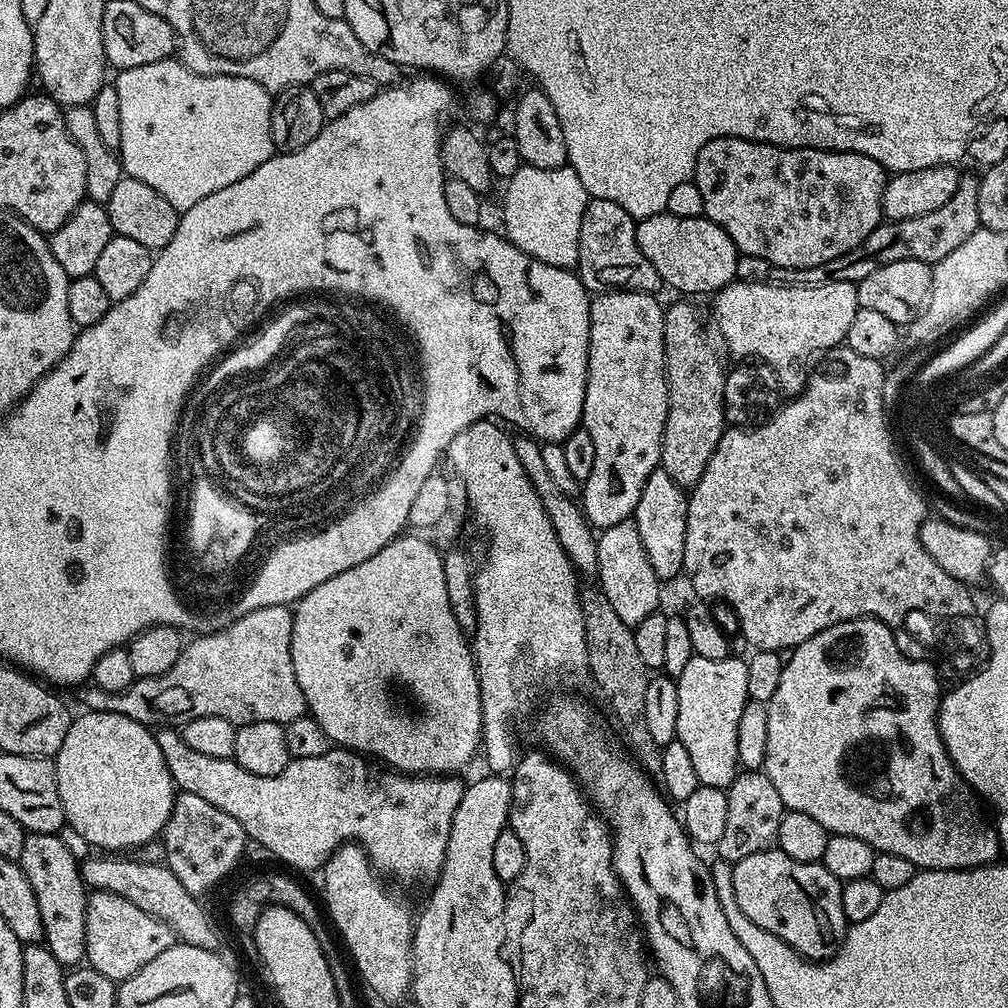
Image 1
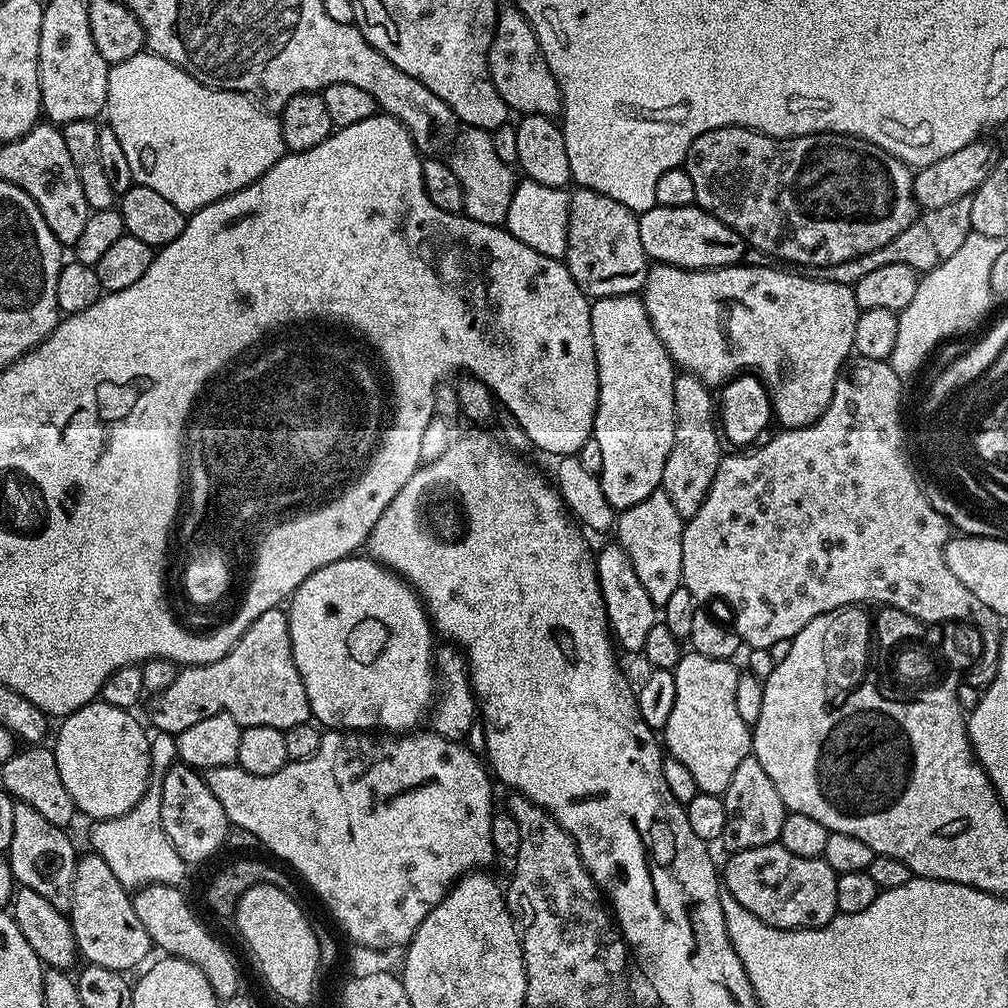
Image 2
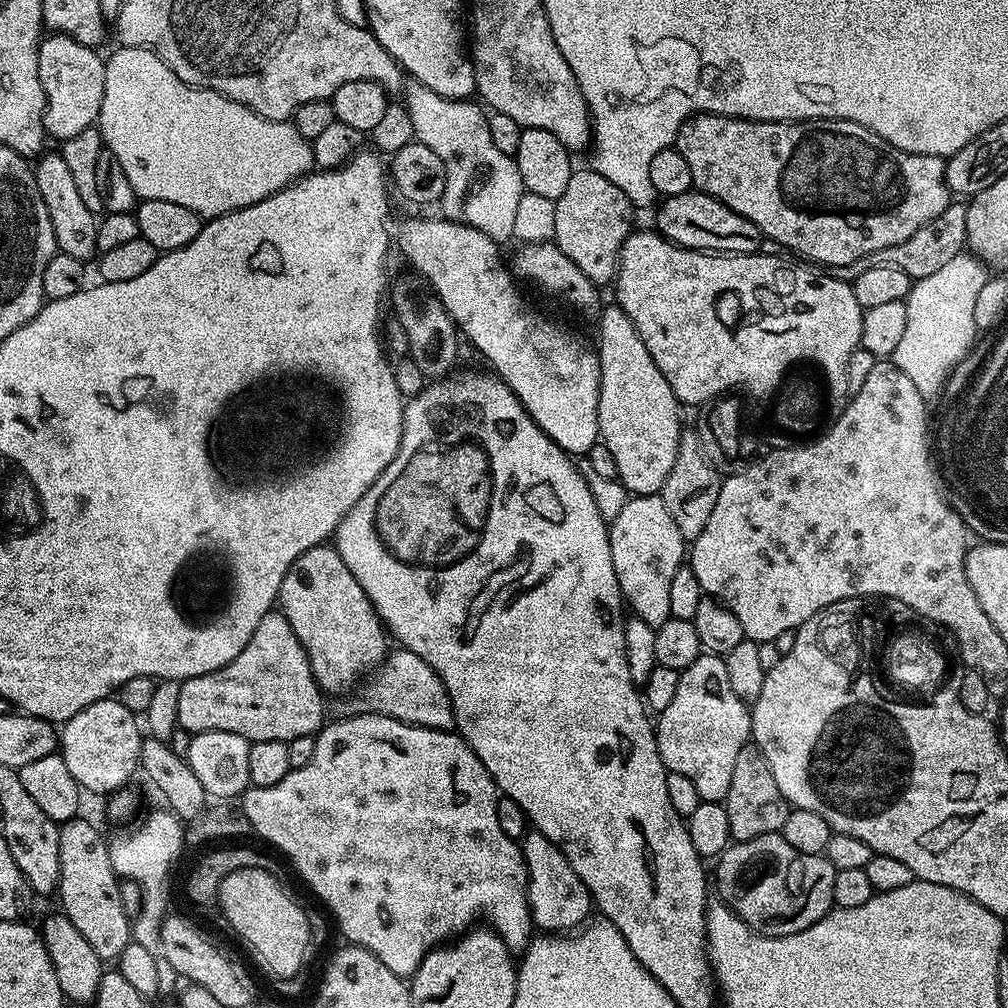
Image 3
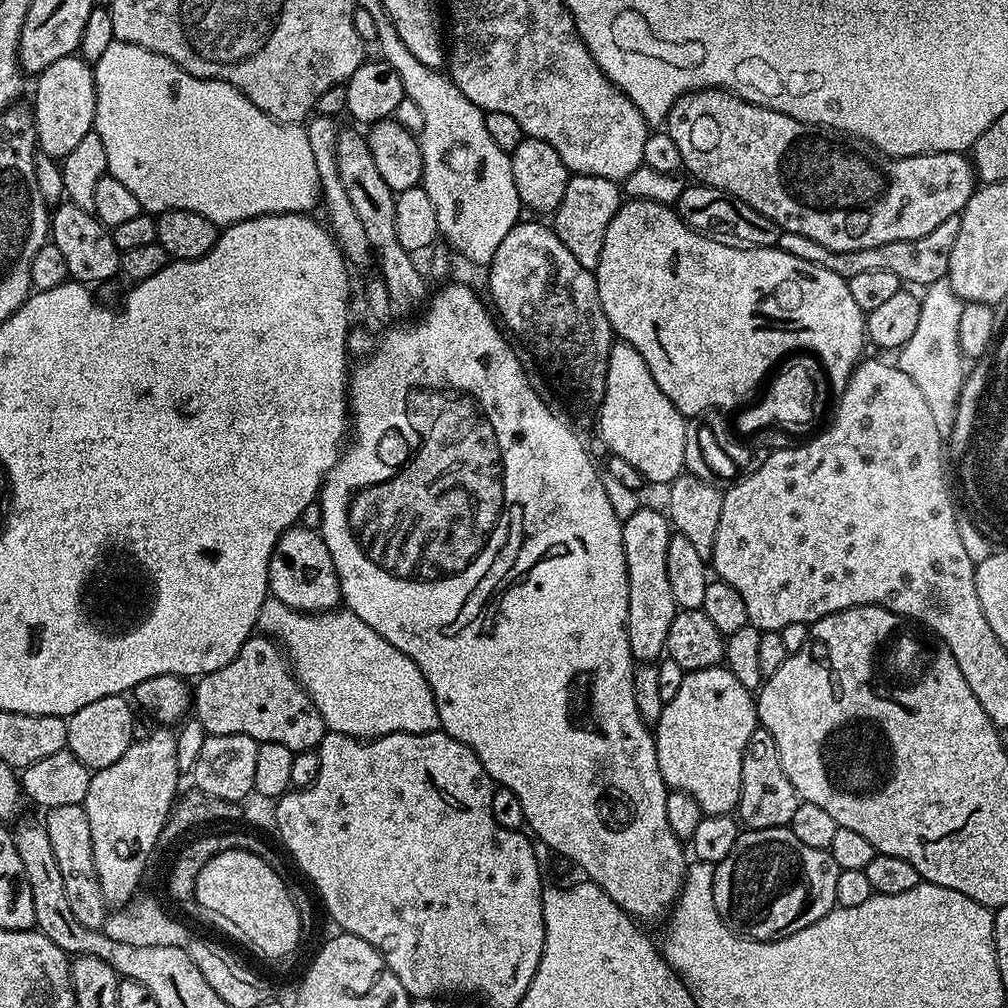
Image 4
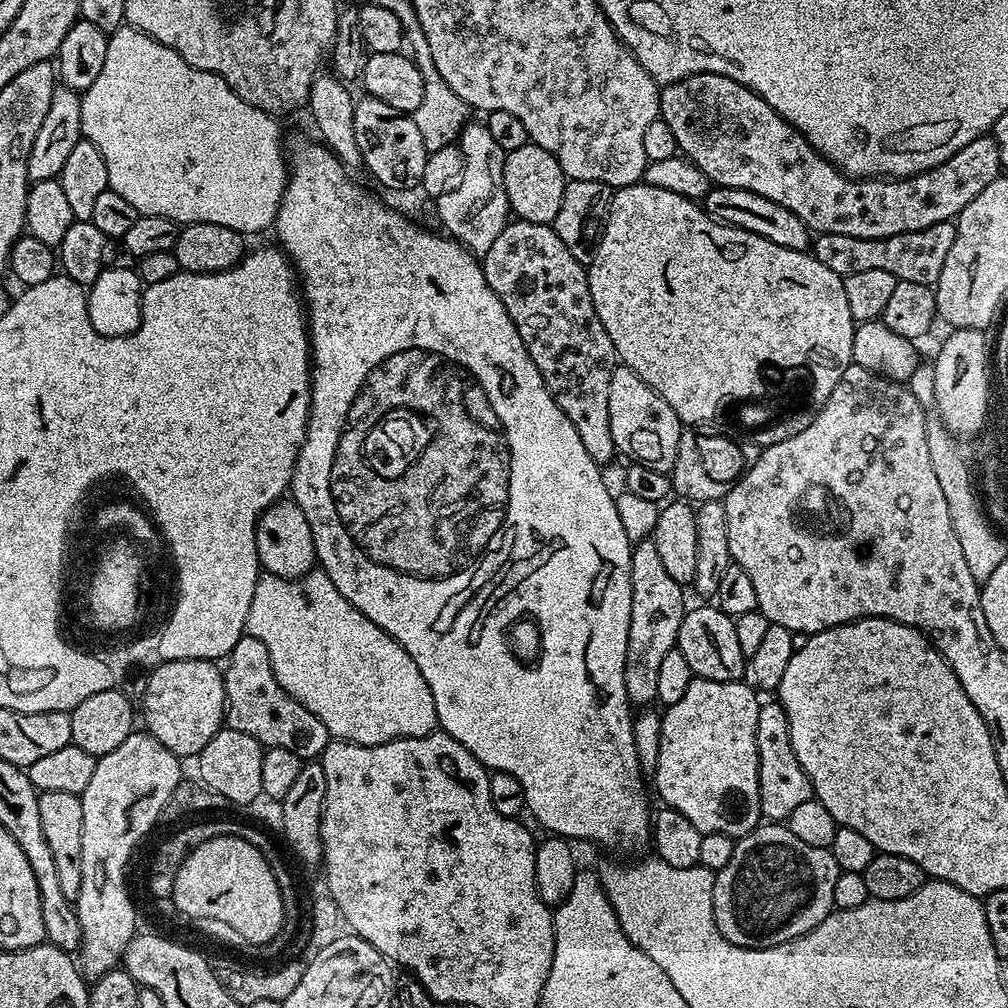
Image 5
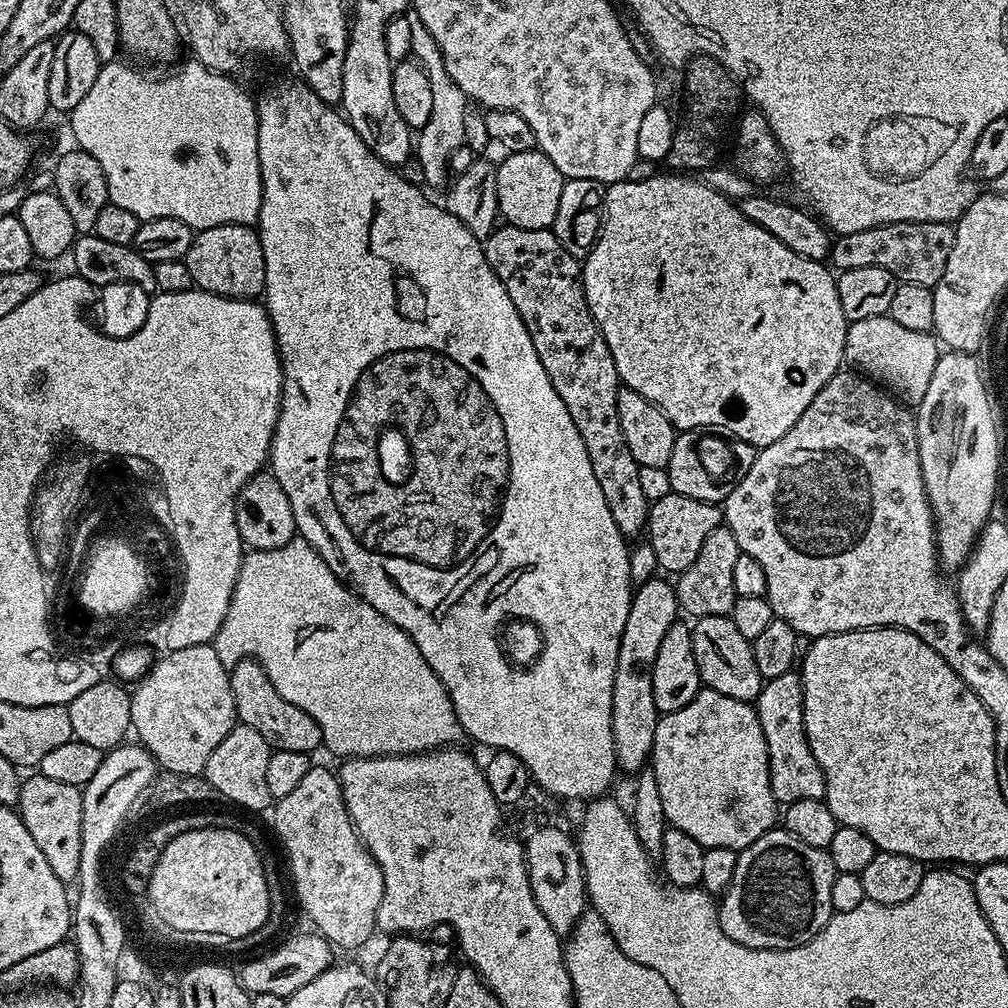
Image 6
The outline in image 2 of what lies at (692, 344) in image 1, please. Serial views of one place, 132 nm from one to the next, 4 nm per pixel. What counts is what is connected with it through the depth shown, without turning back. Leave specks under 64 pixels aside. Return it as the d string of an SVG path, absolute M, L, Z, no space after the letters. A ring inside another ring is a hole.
M677 375L674 382L674 446L670 446L670 454L666 458L666 470L662 470L662 491L674 502L674 510L687 521L698 514L702 502L706 502L706 494L714 482L714 474L718 474L718 466L722 459L720 444L722 436L718 431L718 404L714 392L697 376Z

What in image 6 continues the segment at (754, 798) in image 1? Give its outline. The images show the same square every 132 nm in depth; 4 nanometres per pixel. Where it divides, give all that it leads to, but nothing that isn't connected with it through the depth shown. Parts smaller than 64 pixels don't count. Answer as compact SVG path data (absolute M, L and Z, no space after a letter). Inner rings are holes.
M799 671L778 674L778 678L765 680L760 693L756 695L754 707L758 714L758 722L762 722L762 734L766 738L766 750L770 762L770 790L774 794L777 805L787 806L794 802L802 802L806 798L823 800L826 782L818 762L814 758L814 750L810 750L810 742L806 738L804 725L804 691Z

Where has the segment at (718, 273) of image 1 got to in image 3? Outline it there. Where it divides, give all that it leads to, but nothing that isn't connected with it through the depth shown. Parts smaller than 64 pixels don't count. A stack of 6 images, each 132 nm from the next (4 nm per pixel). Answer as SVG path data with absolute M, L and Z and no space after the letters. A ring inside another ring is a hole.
M693 190L686 194L665 196L659 201L655 212L655 231L670 243L683 248L697 248L700 252L717 254L752 254L760 247L762 237L758 226L754 226L750 218L742 218L742 214L730 210L721 200L710 198L710 194L705 192Z

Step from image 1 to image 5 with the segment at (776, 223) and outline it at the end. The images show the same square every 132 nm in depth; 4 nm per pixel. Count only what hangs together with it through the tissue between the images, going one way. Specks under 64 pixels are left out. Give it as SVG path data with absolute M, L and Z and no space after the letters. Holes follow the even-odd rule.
M713 72L690 74L686 78L677 80L674 84L663 85L660 89L659 119L664 120L666 126L670 126L670 130L676 139L677 149L681 153L685 152L692 159L693 166L702 175L709 176L712 179L711 183L713 185L721 188L741 188L742 190L750 190L754 194L762 194L762 198L770 198L770 202L778 202L778 206L786 206L786 210L790 210L790 214L798 214L798 218L802 218L804 225L816 234L825 232L826 234L846 234L846 238L890 238L894 234L906 234L910 230L926 230L926 226L934 226L938 222L946 222L959 216L961 210L970 206L970 202L974 202L974 198L978 198L978 194L982 194L982 190L986 190L986 186L990 186L990 182L994 182L1002 174L996 140L990 134L985 134L974 138L974 142L962 146L962 150L955 152L948 161L934 166L928 172L919 172L917 176L888 179L849 178L839 168L836 168L831 160L827 160L823 154L816 152L810 141L795 126L783 120L758 93L751 92L746 86L734 82L734 78L714 74Z

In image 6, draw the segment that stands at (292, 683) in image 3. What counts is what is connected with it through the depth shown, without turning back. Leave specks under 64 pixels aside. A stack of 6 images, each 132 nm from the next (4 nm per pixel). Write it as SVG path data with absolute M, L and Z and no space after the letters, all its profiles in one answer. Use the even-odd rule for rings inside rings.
M246 659L240 660L232 669L230 669L230 686L232 687L232 693L234 694L234 702L236 703L236 719L241 724L245 724L246 726L250 726L250 730L258 730L258 734L262 734L262 738L266 738L266 742L275 750L298 750L299 752L306 752L309 754L315 753L314 750L317 747L318 749L321 747L322 744L322 730L318 726L318 722L314 722L314 718L310 718L310 714L306 714L306 710L298 710L298 706L294 706L294 702L286 702L286 698L282 698L282 694L278 694L278 690L274 690L274 682L270 682L270 678L266 674L266 670L262 670L262 666L258 663L257 660L254 659Z

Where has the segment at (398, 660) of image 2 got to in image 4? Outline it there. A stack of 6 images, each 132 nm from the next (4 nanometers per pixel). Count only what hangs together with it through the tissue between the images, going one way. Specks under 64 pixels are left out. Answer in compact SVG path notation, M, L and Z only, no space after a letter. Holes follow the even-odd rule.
M293 526L287 528L278 538L276 549L272 552L268 567L268 591L275 599L299 612L331 612L341 603L340 579L336 577L334 562L330 558L330 550L326 550L326 542L319 531Z

